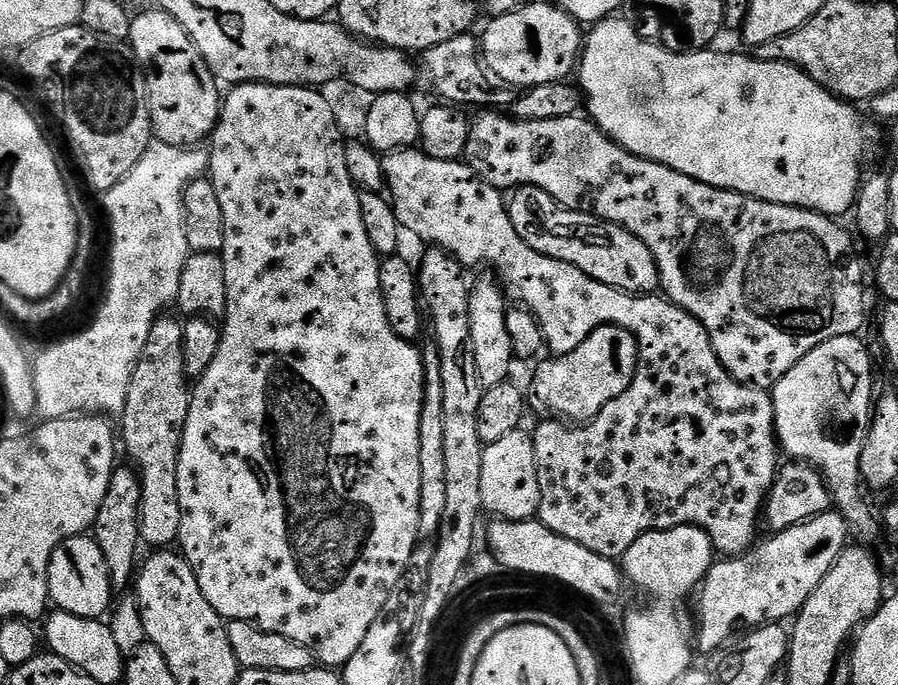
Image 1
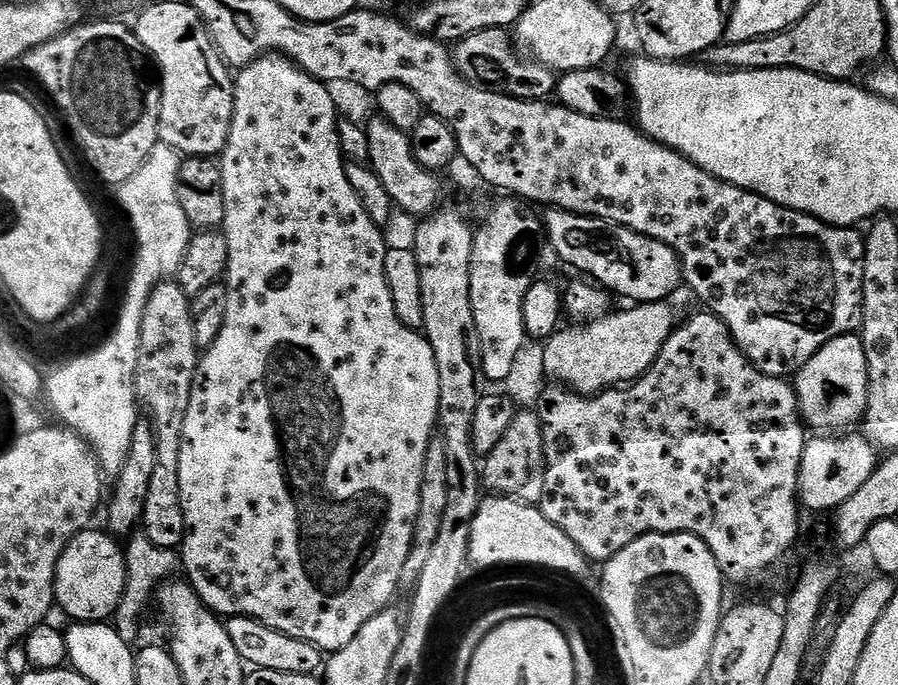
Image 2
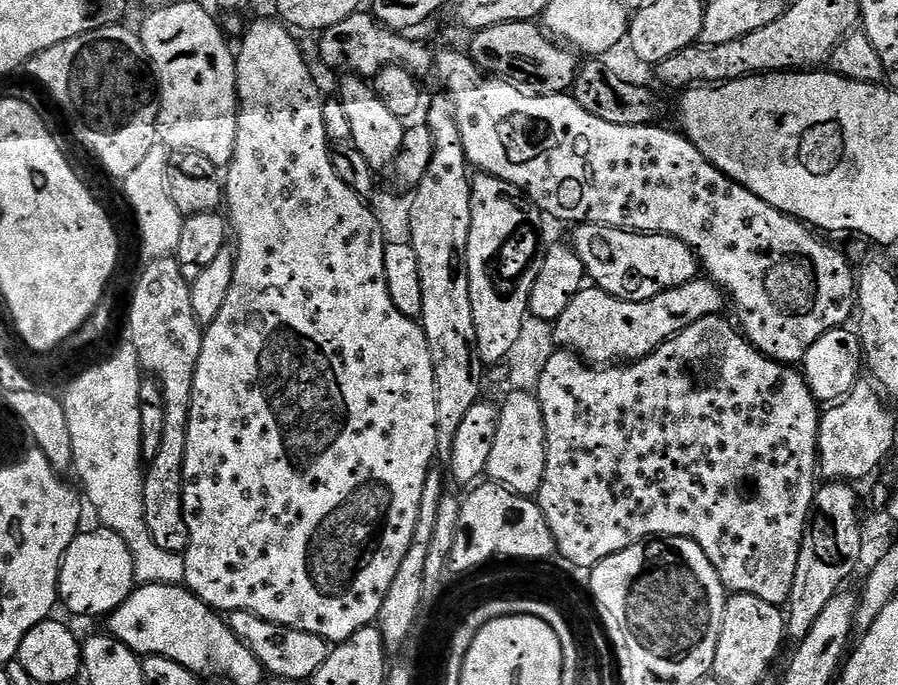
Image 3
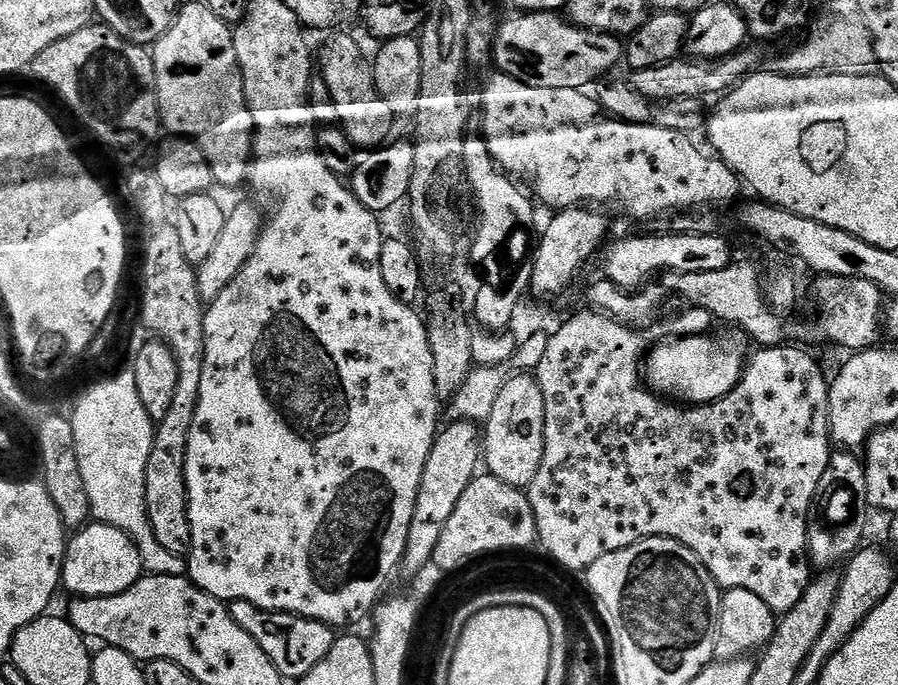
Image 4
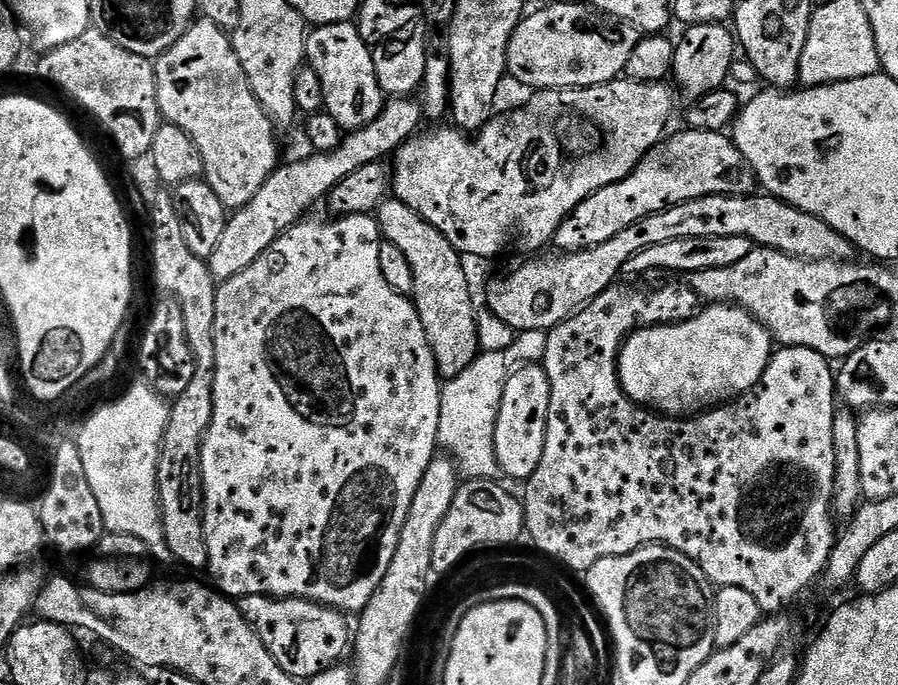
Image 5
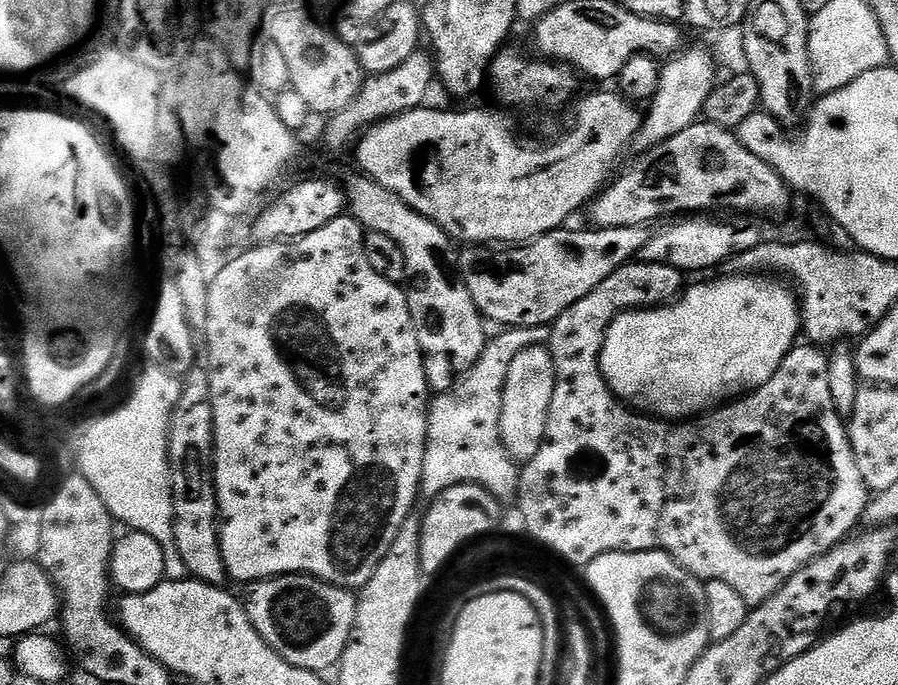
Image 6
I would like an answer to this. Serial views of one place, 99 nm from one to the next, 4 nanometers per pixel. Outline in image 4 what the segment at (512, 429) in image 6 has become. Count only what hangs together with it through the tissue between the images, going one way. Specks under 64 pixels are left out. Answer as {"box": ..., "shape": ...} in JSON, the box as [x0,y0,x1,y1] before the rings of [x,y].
{"box":[482,375,546,490],"shape":[[[509,375],[506,386],[502,386],[494,410],[482,428],[482,460],[487,475],[527,490],[534,482],[542,466],[546,438],[546,402],[542,402],[542,386],[538,386],[535,375]]]}

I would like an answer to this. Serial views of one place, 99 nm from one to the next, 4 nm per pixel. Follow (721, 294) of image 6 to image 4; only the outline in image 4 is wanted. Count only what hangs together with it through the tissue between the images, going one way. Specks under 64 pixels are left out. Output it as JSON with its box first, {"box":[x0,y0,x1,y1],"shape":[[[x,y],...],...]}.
{"box":[642,330,750,406],"shape":[[[739,330],[724,331],[728,332],[721,336],[685,336],[657,343],[649,351],[642,368],[651,391],[680,406],[703,406],[726,398],[744,376],[744,366],[750,359],[750,340]]]}

